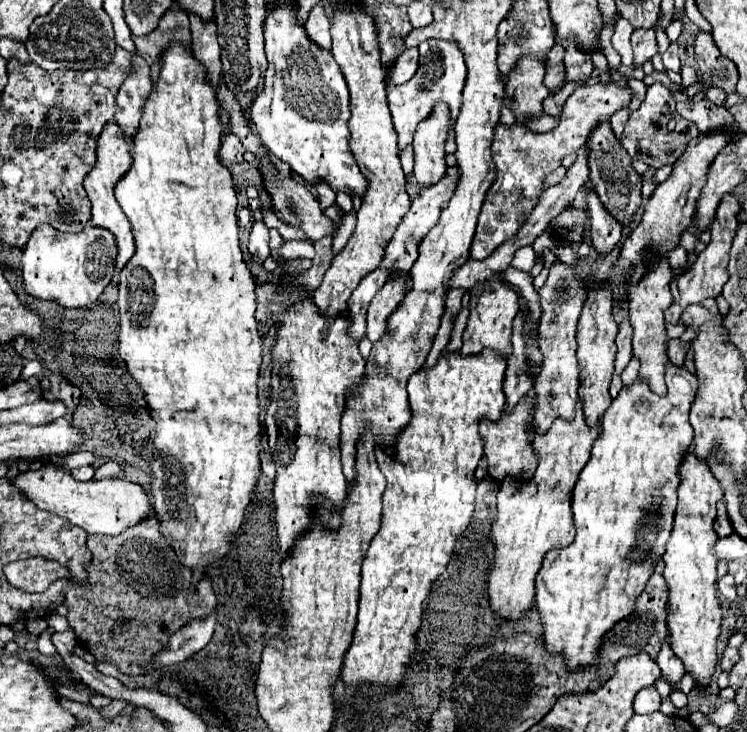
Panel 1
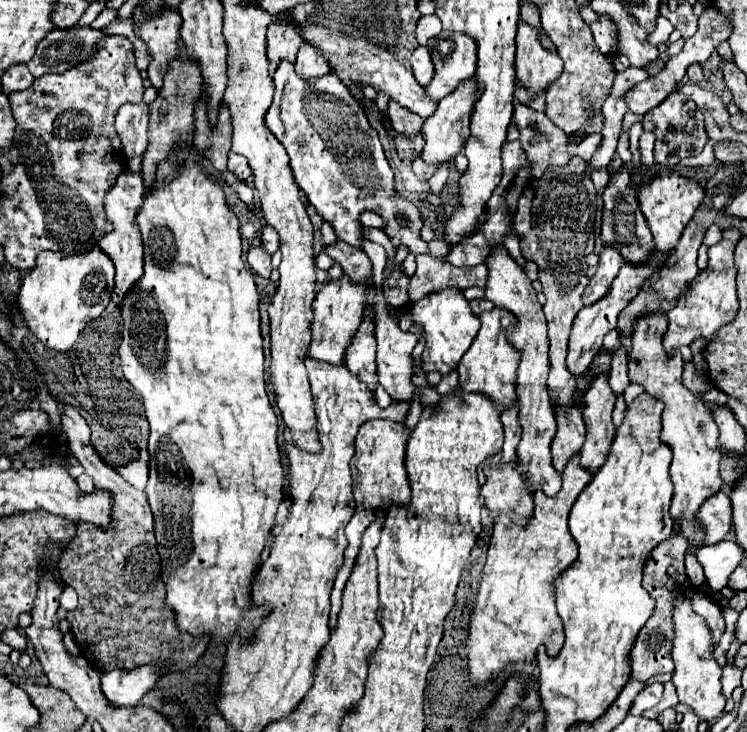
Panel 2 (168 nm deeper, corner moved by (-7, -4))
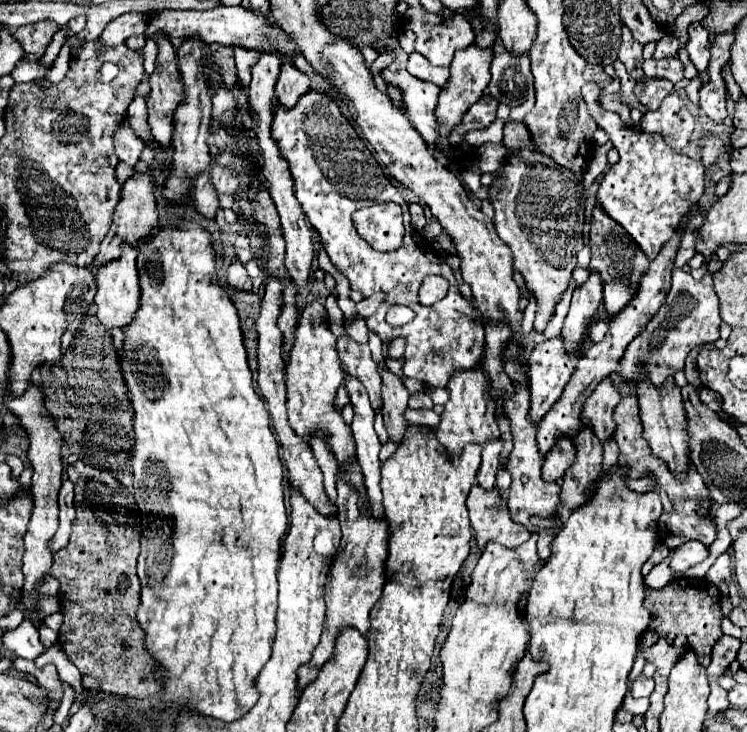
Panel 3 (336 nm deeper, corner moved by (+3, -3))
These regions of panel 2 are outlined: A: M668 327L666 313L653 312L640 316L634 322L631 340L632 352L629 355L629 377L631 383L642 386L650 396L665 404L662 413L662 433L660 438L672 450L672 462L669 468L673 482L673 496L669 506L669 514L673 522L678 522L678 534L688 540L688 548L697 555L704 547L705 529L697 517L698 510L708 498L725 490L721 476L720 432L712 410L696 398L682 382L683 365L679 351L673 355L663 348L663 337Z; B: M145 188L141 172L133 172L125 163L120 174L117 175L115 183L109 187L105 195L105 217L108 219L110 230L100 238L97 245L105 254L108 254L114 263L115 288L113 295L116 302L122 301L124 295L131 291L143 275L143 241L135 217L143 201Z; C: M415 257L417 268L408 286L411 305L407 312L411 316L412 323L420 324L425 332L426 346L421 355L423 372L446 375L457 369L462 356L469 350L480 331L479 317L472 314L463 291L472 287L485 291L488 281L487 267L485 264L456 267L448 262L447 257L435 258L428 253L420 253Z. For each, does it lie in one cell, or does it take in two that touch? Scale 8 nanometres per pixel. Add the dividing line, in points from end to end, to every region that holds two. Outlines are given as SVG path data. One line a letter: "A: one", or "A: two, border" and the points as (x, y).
A: one
B: one
C: two, border (462, 291), (457, 288), (444, 288), (430, 293), (420, 301), (411, 303)

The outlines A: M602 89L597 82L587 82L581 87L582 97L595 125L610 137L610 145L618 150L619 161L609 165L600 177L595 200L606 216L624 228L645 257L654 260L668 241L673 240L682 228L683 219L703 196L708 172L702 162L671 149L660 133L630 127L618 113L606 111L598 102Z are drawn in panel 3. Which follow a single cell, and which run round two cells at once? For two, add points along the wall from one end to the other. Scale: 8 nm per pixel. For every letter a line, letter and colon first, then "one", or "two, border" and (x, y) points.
A: one

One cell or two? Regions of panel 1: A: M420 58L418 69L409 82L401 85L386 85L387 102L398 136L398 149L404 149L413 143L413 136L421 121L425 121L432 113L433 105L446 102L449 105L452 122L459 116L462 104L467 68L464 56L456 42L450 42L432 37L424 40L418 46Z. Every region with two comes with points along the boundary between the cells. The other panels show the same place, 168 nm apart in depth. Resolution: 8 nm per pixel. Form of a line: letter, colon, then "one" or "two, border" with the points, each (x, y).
A: one

